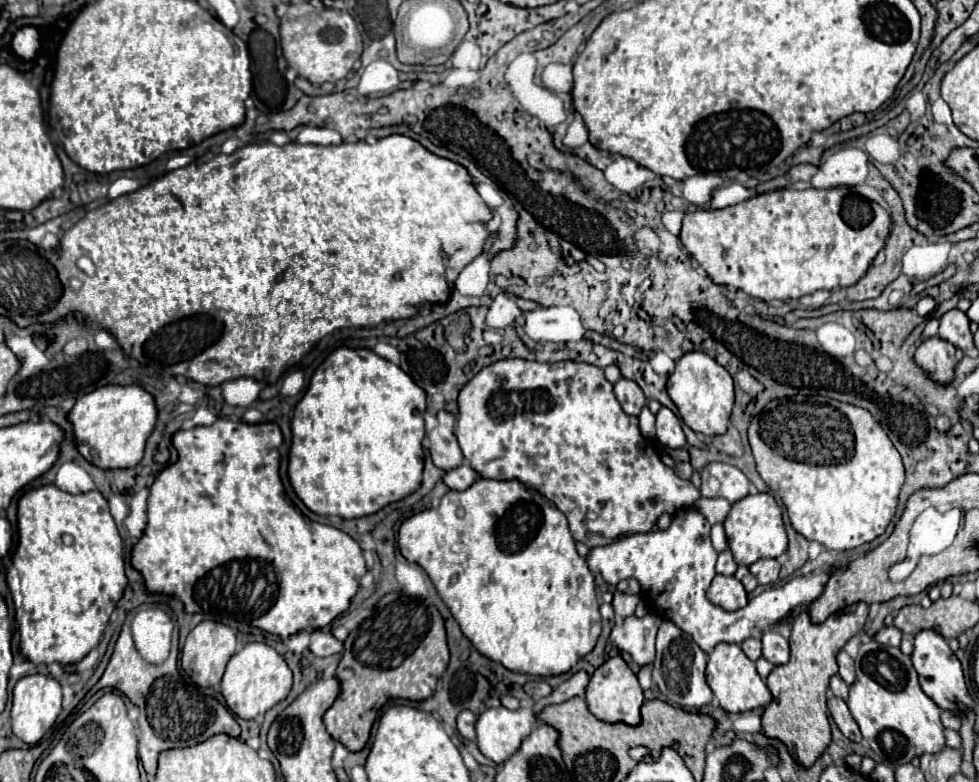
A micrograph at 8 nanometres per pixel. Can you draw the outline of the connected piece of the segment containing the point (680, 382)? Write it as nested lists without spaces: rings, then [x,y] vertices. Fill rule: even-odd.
[[[702,351],[684,353],[676,361],[674,373],[668,377],[668,395],[678,407],[682,421],[702,435],[724,435],[734,405],[734,383],[730,373]]]

